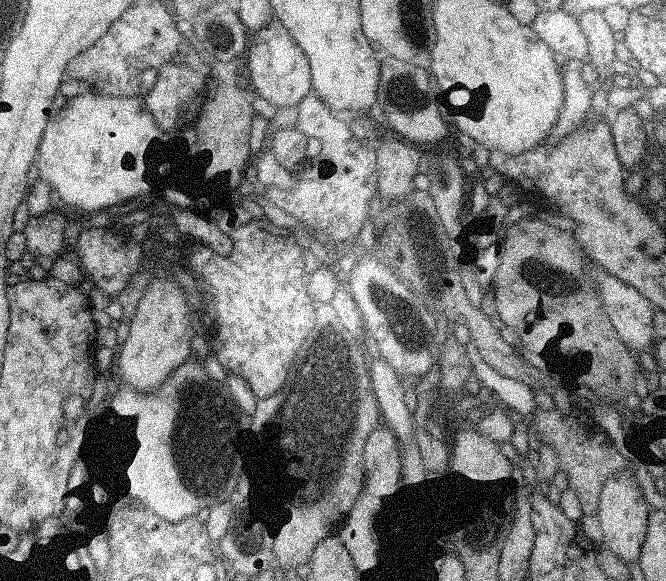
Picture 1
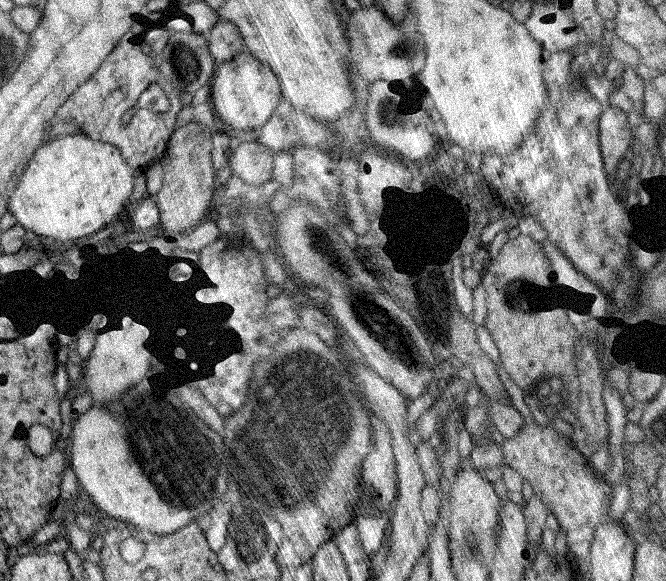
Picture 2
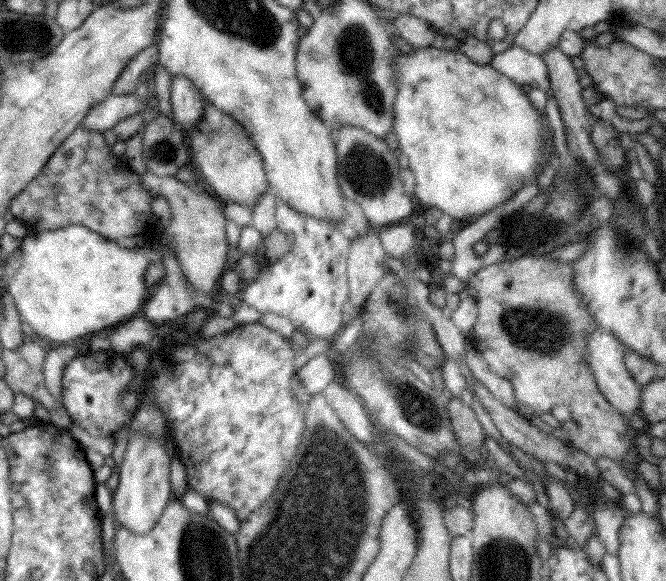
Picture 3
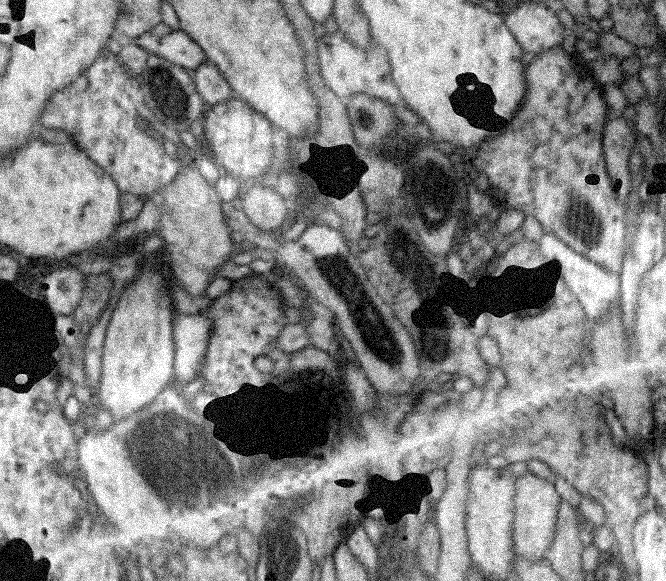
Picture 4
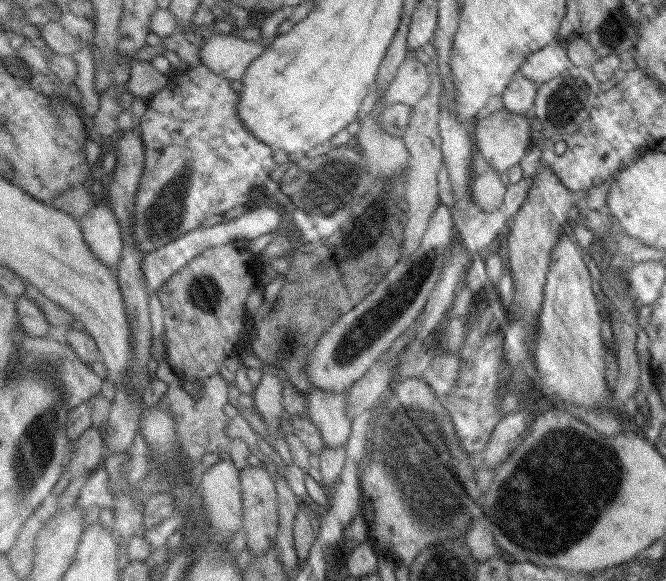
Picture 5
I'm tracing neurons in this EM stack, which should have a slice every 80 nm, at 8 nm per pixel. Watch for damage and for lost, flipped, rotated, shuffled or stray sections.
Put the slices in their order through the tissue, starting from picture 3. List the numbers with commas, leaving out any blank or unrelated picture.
3, 1, 2, 4, 5

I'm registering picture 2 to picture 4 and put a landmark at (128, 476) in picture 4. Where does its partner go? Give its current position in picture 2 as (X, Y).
(108, 451)

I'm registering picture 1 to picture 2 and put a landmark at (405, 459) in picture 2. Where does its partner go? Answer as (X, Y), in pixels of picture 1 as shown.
(402, 434)

